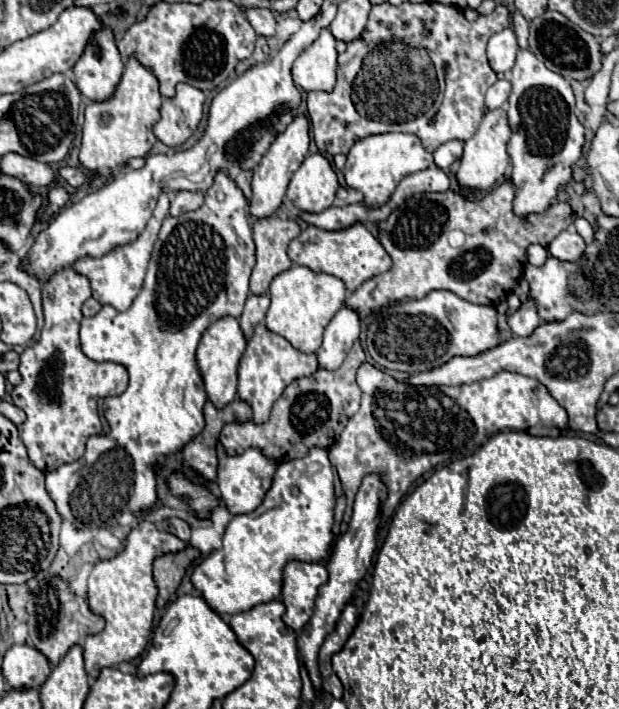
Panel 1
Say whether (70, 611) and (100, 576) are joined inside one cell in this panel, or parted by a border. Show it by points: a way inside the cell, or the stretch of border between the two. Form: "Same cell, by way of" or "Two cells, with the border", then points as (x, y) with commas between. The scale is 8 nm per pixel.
Two cells, with the border (81, 643), (88, 634), (100, 633), (105, 628), (105, 618), (102, 618), (102, 615), (95, 613), (89, 607), (87, 603), (88, 598), (85, 597)

